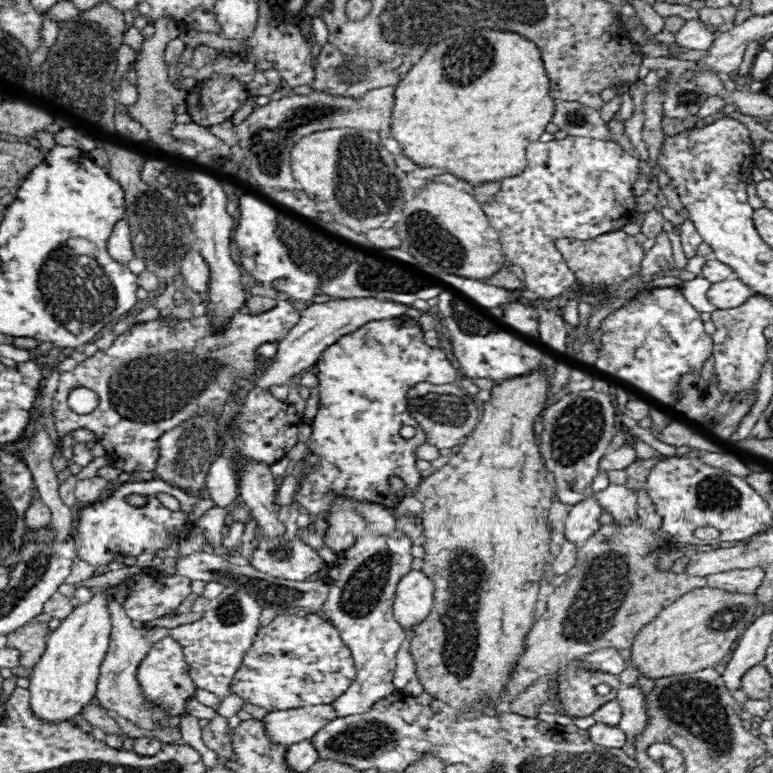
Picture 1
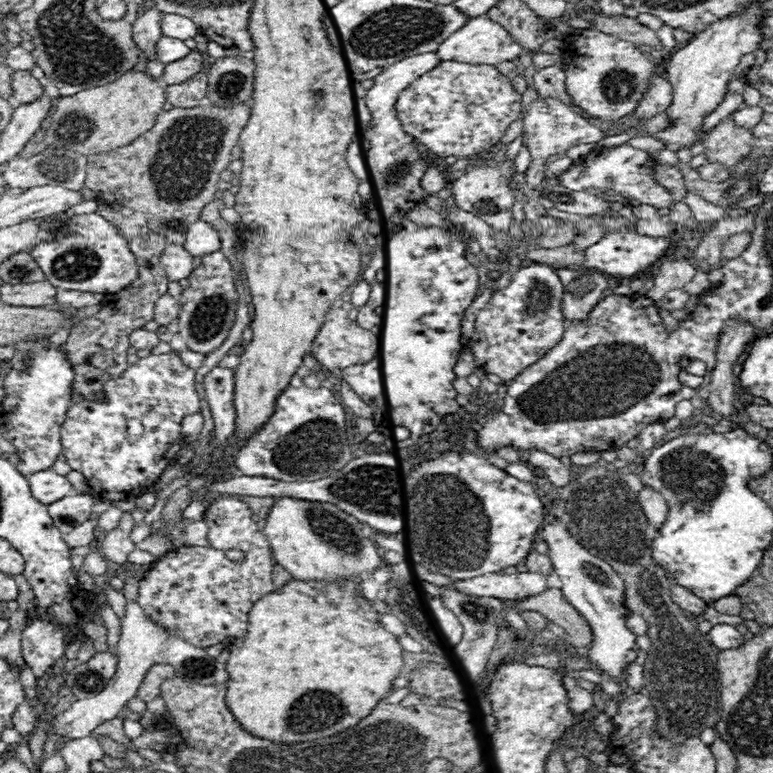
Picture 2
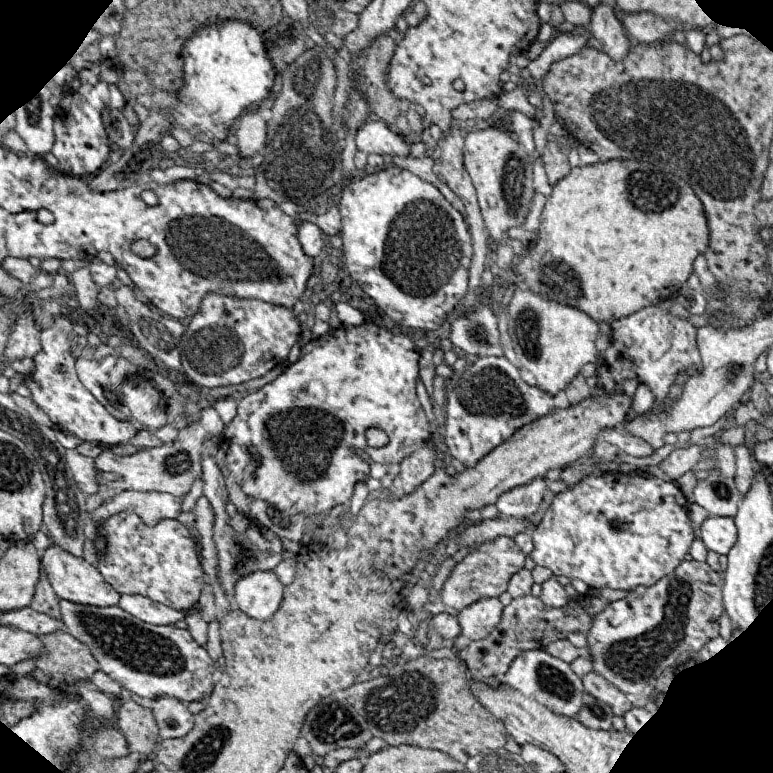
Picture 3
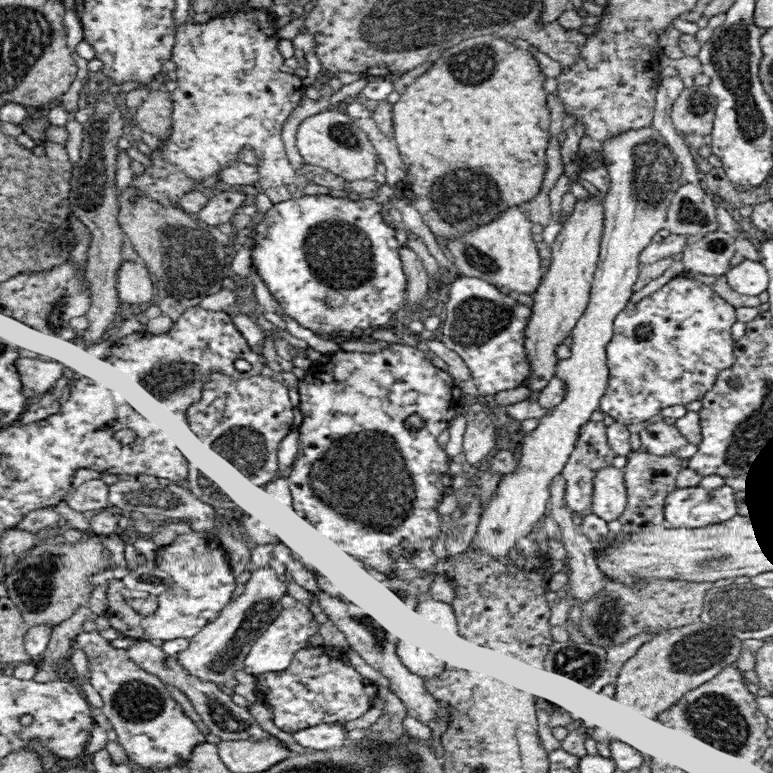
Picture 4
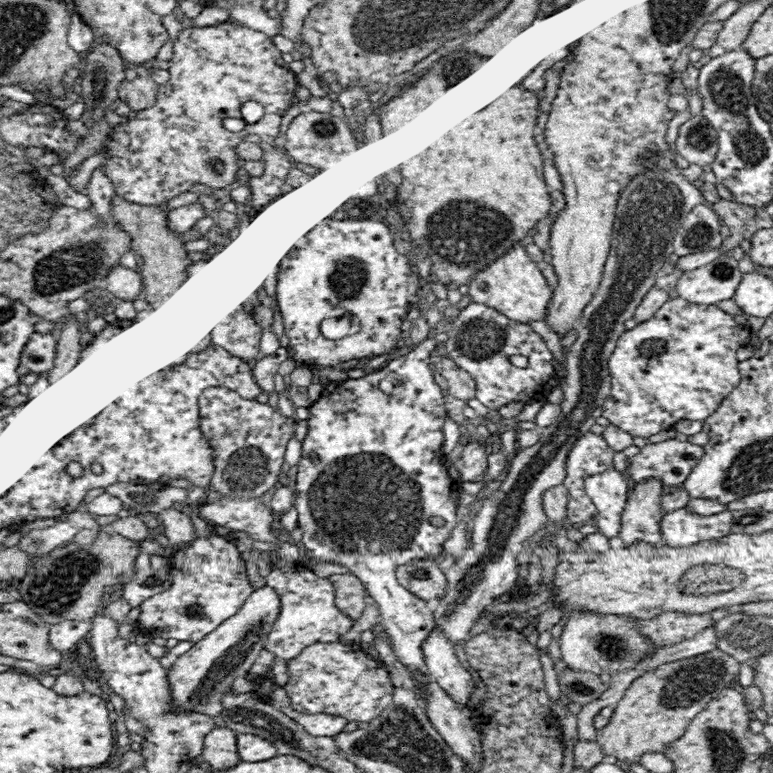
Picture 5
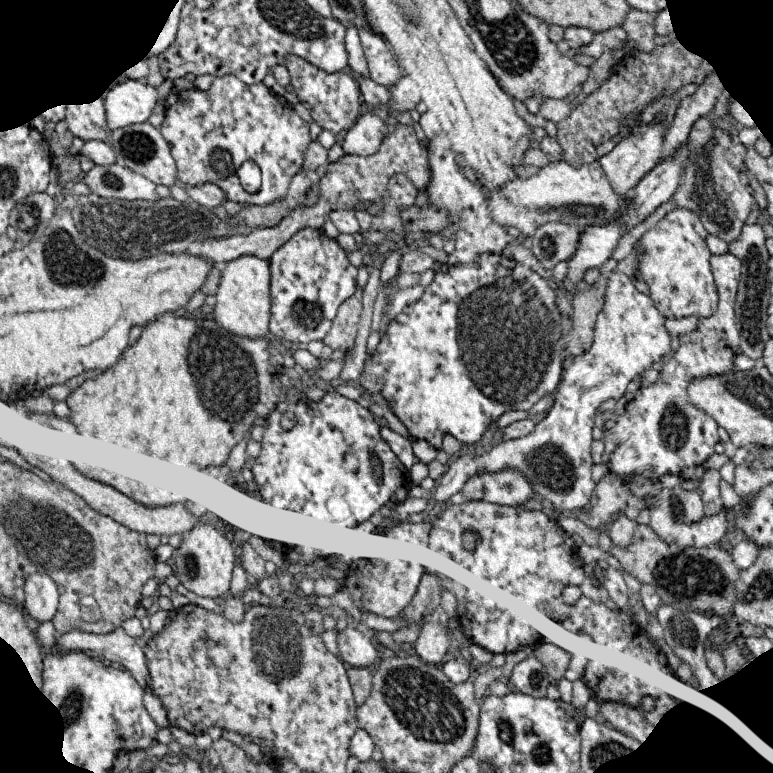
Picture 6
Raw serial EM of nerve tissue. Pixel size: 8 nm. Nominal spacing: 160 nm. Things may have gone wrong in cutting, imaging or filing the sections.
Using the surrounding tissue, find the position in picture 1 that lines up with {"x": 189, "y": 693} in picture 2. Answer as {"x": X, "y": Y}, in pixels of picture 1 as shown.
{"x": 585, "y": 92}

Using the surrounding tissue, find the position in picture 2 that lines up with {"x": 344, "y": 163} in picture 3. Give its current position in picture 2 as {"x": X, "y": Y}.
{"x": 555, "y": 532}

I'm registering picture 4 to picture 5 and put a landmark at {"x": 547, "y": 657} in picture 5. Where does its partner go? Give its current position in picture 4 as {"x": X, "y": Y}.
{"x": 547, "y": 638}

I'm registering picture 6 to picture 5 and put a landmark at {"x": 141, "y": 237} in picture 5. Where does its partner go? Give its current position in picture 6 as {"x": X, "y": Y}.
{"x": 375, "y": 665}

